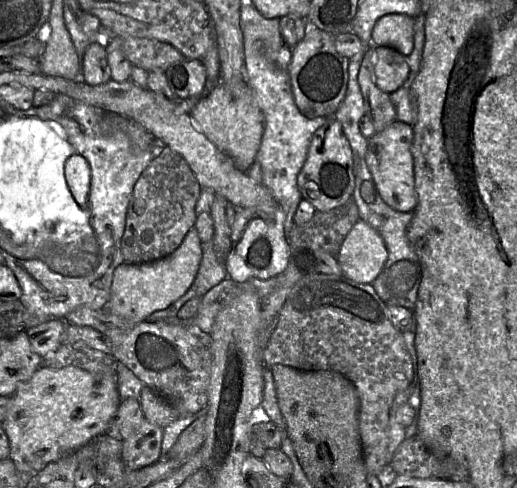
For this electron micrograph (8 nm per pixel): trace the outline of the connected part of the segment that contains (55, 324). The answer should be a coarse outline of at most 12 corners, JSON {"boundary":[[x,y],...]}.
{"boundary":[[52,318],[27,330],[31,347],[45,358],[61,344],[67,322]]}

